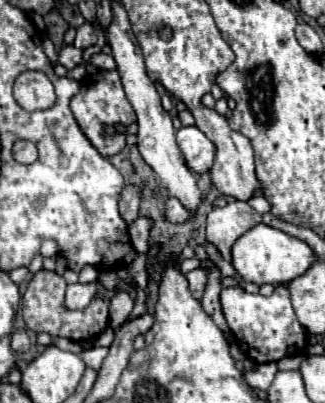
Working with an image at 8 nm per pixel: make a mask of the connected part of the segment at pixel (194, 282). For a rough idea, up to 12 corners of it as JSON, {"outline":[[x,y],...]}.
{"outline":[[197,267],[189,271],[189,289],[197,299],[209,283],[209,269]]}

